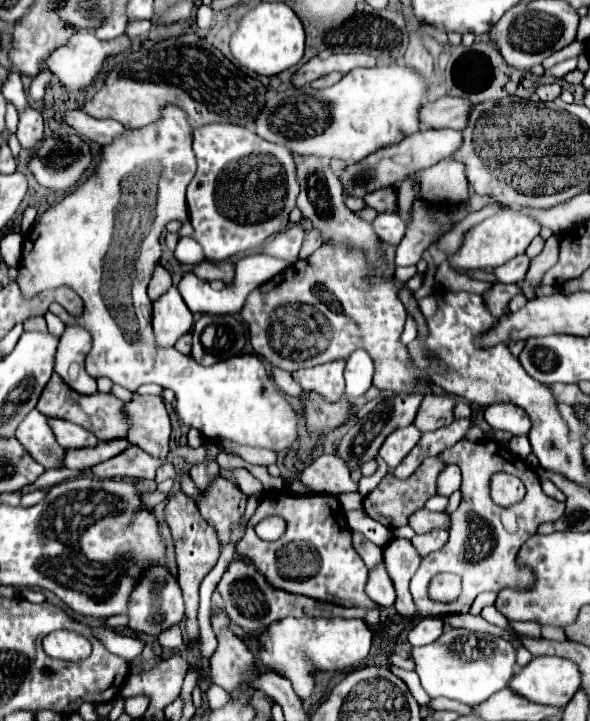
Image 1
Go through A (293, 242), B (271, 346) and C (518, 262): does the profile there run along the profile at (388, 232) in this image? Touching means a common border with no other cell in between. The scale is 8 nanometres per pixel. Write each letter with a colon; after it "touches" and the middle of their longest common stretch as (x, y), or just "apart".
A: apart
B: touches (388, 244)
C: apart

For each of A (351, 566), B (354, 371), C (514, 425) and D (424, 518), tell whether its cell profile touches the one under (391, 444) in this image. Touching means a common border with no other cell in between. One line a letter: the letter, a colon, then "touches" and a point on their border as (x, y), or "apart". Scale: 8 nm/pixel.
A: apart
B: apart
C: apart
D: apart

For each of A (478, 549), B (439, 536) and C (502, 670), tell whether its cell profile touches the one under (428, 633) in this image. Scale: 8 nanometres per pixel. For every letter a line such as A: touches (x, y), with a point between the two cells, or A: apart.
A: touches (430, 616)
B: apart
C: touches (431, 641)

